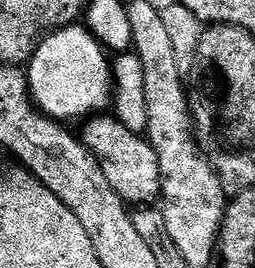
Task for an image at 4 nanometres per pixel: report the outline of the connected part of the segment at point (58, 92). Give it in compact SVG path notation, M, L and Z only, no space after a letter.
M82 25L51 31L39 43L29 61L28 78L30 98L34 100L35 107L42 114L59 121L82 121L95 113L105 112L111 106L115 90L112 59L107 48L102 46L93 31Z

